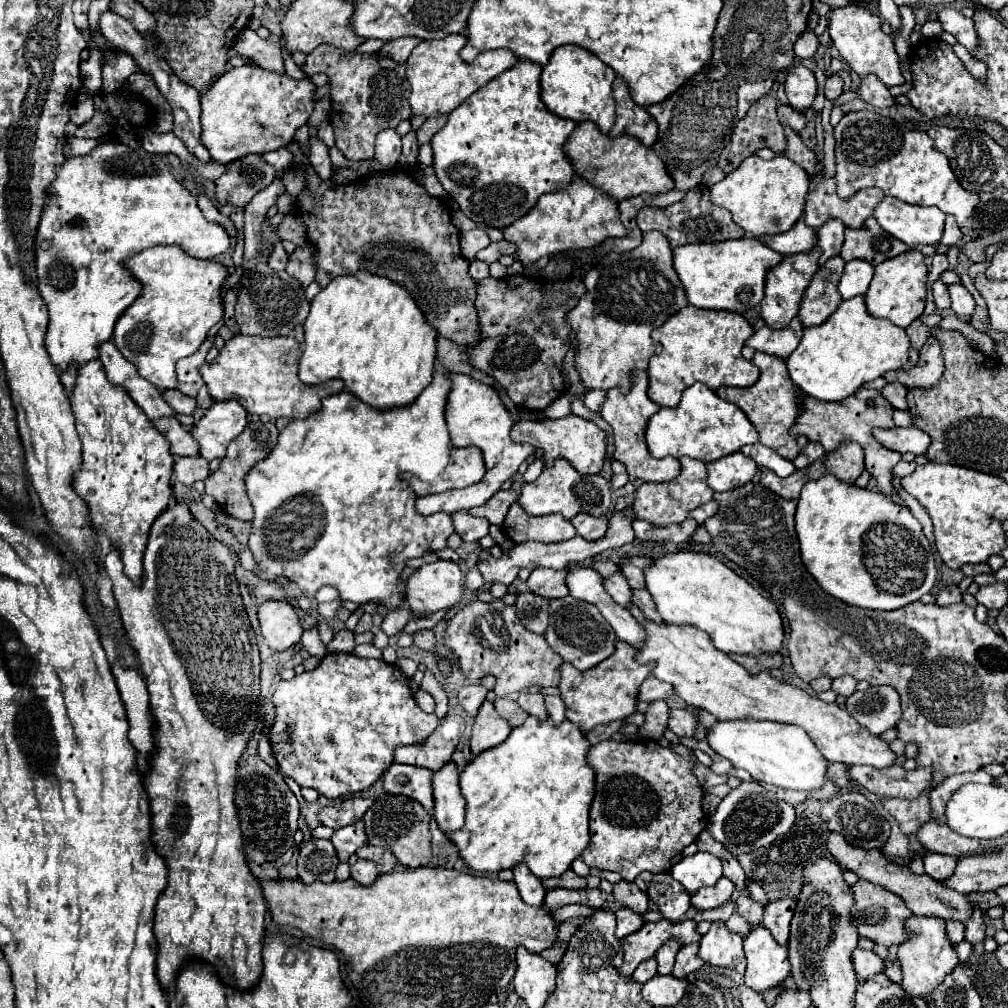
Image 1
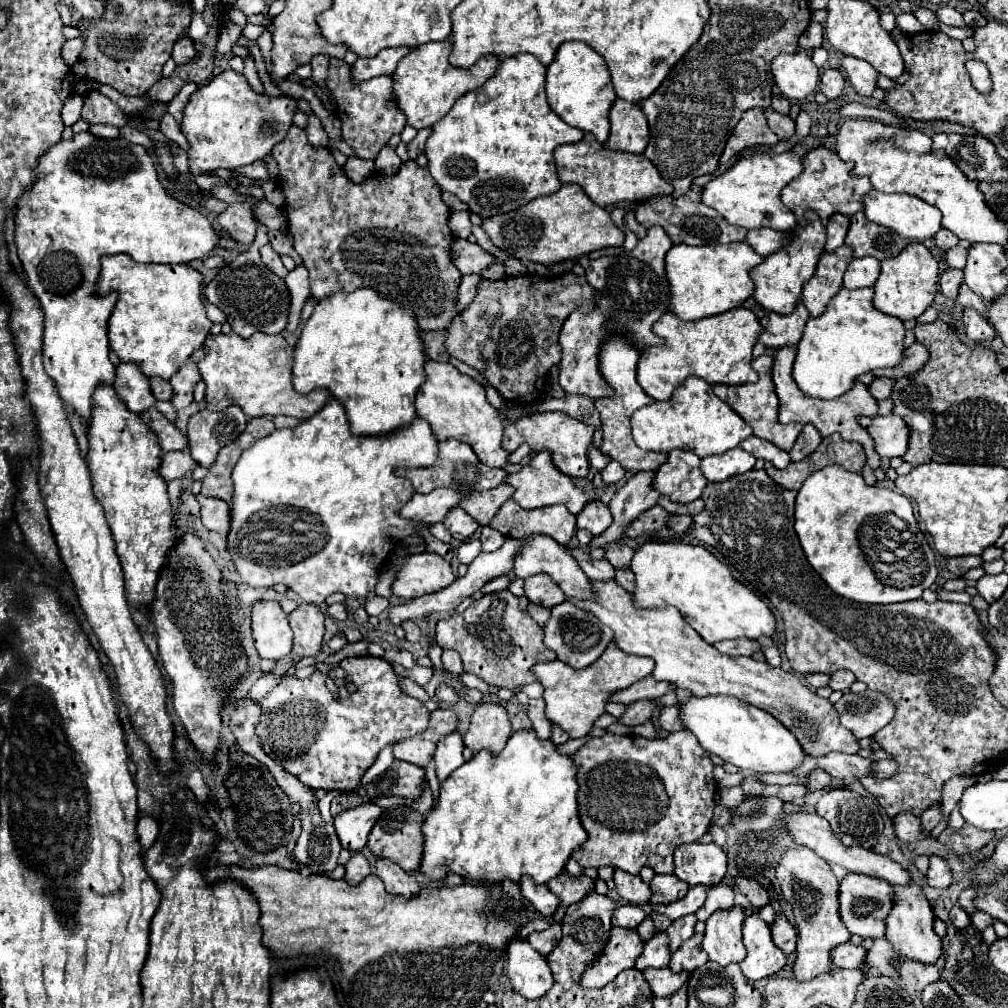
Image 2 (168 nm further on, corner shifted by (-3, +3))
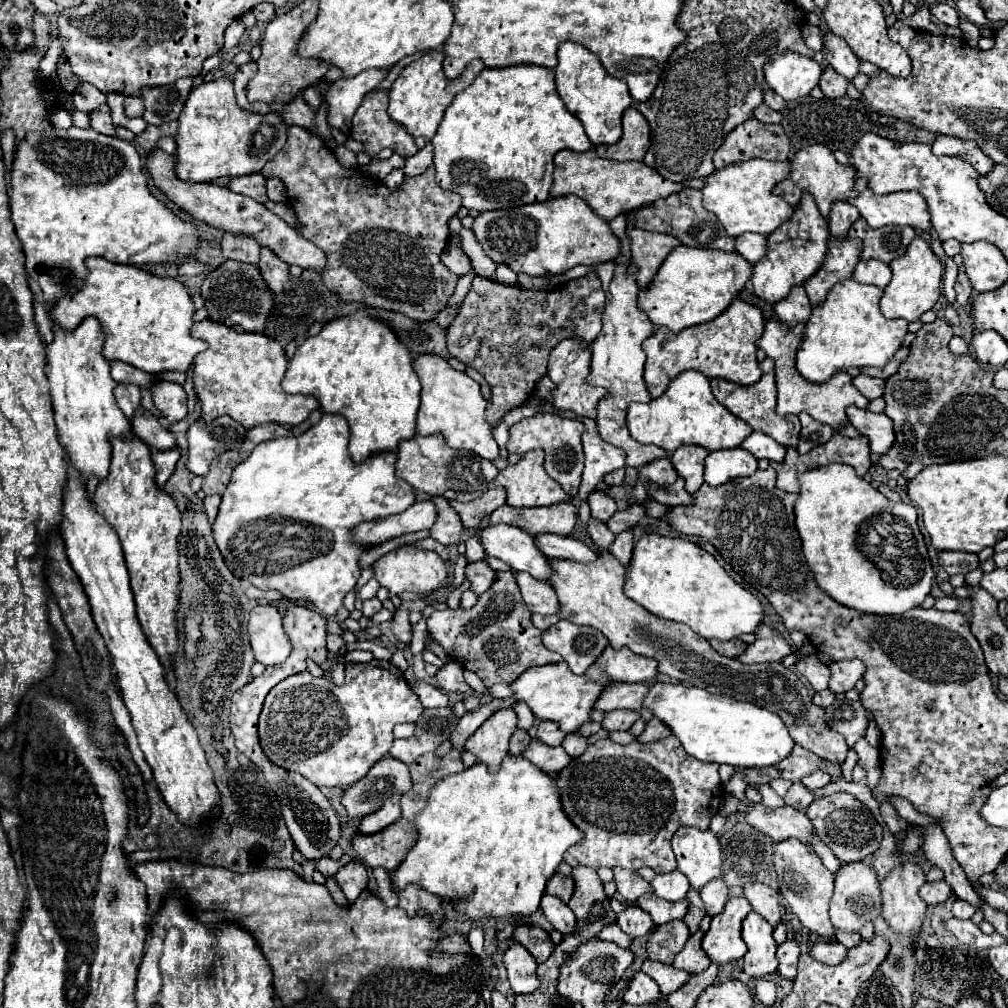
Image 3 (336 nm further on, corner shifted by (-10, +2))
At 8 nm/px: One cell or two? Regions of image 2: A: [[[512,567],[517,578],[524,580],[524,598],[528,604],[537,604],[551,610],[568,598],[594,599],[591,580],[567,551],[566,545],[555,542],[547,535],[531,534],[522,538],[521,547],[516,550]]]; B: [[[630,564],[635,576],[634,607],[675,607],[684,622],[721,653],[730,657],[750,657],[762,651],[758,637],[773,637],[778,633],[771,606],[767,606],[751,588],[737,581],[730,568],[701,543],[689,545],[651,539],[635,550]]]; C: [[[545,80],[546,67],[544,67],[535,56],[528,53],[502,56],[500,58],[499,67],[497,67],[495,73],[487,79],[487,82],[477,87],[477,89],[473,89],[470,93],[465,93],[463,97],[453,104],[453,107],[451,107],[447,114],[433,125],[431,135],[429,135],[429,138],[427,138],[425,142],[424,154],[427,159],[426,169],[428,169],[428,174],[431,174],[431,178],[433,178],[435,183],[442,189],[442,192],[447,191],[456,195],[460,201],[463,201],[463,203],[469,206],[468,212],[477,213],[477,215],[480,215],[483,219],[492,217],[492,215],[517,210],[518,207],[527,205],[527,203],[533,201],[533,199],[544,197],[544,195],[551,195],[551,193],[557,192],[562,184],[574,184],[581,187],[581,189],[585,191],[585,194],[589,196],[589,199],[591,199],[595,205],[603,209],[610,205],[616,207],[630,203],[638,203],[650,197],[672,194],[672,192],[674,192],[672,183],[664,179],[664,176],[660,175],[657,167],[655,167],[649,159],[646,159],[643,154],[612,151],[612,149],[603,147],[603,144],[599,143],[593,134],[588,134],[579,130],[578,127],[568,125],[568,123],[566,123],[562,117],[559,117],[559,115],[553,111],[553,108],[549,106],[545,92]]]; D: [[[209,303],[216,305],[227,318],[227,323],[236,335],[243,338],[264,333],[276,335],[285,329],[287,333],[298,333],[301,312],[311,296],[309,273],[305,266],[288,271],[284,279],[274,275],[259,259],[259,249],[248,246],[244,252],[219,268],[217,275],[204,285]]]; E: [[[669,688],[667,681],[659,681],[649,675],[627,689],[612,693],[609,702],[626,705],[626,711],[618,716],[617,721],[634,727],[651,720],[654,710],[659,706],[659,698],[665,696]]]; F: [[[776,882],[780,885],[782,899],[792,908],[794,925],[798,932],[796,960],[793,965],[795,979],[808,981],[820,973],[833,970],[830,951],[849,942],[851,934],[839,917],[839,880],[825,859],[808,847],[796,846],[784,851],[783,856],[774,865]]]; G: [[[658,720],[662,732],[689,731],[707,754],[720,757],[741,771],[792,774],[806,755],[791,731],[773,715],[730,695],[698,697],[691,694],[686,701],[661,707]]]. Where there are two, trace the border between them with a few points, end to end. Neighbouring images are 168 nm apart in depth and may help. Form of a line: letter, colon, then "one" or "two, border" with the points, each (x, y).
A: two, border (524, 580), (533, 574), (544, 573), (562, 590), (567, 598)
B: two, border (756, 640), (746, 637), (726, 638), (713, 644)
C: two, border (584, 132), (576, 142), (559, 144), (552, 152), (556, 175), (561, 184)
D: two, border (284, 279), (284, 285), (289, 295), (285, 328)
E: two, border (658, 701), (656, 699), (641, 699), (635, 700), (626, 706)
F: one
G: two, border (676, 705), (678, 708), (678, 719), (683, 729)

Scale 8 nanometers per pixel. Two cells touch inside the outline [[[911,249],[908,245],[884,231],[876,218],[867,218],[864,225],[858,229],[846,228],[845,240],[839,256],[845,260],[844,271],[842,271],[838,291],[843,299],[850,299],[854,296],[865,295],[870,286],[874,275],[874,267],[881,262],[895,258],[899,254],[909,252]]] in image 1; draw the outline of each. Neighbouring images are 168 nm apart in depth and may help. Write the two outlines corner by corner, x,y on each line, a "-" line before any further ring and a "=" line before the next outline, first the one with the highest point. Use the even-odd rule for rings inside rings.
871,217
865,220
861,228
845,229
845,240
839,256
845,262
862,259
876,267
910,250
908,245
884,231
876,218
=
854,259
845,262
842,271
838,291
843,299
865,295
874,275
874,267
862,259

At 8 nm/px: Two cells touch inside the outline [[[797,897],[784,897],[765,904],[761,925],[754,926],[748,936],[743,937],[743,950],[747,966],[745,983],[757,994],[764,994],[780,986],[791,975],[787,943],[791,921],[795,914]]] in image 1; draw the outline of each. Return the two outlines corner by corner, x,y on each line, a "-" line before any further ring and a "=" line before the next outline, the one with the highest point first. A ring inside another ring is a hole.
784,897
765,904
761,925
771,932
781,946
787,946
791,921
795,914
797,897
=
762,925
754,926
748,936
743,937
743,950
747,966
744,975
745,983
757,994
764,994
780,986
791,975
791,964
788,957
788,947
781,946
772,937
768,929

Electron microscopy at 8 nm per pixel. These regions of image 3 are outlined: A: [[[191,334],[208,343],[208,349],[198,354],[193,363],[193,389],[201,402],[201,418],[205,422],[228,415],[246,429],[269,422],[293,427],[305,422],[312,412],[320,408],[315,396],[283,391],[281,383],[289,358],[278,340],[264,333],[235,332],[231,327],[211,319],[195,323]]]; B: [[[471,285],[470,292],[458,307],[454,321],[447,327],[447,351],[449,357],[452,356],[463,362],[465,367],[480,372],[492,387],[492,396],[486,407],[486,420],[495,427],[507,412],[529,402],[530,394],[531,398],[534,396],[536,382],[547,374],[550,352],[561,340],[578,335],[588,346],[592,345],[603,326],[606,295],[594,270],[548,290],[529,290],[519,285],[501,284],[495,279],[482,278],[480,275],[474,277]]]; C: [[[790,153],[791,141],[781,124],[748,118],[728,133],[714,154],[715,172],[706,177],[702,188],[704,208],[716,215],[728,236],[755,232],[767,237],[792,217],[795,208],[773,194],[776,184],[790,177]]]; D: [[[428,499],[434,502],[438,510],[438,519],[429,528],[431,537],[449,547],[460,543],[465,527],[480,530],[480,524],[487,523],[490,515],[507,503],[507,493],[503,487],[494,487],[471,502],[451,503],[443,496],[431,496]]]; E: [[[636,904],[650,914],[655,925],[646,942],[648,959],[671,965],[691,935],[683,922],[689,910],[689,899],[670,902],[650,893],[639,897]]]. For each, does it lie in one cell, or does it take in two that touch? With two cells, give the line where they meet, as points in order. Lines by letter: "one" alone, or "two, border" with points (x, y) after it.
A: one
B: one
C: two, border (789, 158), (773, 160), (752, 157), (733, 161), (725, 167), (715, 169)
D: two, border (451, 503), (450, 506), (458, 514), (458, 517), (465, 526)
E: two, border (682, 921), (676, 919), (655, 926)

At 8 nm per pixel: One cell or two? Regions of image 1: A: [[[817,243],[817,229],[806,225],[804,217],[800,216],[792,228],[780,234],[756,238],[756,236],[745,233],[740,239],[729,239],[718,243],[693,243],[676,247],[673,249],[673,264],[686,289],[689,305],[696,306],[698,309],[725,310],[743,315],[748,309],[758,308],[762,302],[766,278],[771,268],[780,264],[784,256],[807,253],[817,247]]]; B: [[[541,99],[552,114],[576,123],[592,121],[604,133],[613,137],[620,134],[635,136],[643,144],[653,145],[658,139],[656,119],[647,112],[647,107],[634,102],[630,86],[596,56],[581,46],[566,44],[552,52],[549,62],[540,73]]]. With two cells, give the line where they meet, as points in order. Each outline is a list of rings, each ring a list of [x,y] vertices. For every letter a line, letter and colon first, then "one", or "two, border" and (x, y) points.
A: two, border (759, 238), (771, 247), (783, 256)
B: two, border (616, 74), (612, 82), (615, 109), (614, 121), (609, 129), (610, 132)

